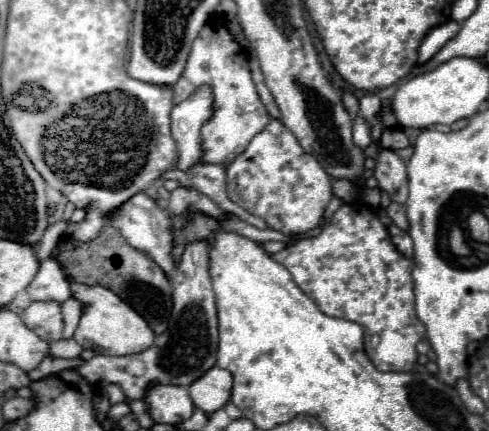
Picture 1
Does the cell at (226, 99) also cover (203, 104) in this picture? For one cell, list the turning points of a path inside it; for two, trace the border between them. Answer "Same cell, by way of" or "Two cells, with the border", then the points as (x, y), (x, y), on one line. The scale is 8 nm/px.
Two cells, with the border (208, 84), (209, 86), (212, 86), (214, 99), (216, 99), (215, 117), (212, 119), (212, 121), (208, 123)

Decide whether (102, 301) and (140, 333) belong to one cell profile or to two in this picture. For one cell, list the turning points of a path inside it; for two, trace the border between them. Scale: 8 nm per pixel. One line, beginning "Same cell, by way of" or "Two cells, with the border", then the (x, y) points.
Same cell, by way of (120, 320)

